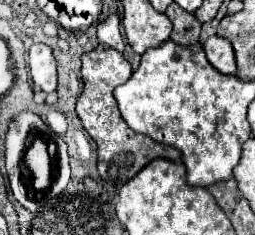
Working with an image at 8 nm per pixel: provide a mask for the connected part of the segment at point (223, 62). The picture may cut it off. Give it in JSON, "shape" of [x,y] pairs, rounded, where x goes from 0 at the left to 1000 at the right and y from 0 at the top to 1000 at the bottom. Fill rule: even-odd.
{"shape":[[[824,153],[800,179],[800,221],[824,272],[871,306],[871,315],[918,315],[925,306],[925,255],[918,255],[918,213],[902,179],[886,179],[863,153]]]}

